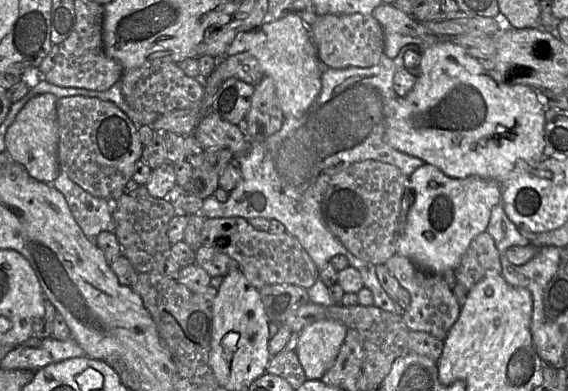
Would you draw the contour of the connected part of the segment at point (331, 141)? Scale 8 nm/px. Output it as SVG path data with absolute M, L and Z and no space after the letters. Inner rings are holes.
M406 45L398 55L391 59L383 54L377 64L370 67L347 67L343 69L324 68L321 78L321 91L309 108L300 117L285 117L282 127L263 142L251 142L248 152L238 158L241 165L242 179L230 192L229 199L222 203L215 195L203 201L200 215L207 218L242 217L275 219L281 222L286 233L294 237L312 259L320 272L335 255L344 255L349 266L357 269L362 277L364 287L373 295L374 306L398 313L396 303L382 288L375 266L353 255L327 228L321 216L323 195L331 179L351 164L365 160L375 160L396 166L405 176L410 176L425 162L417 157L392 148L385 140L388 117L393 113L394 101L398 97L393 89L395 73L404 67Z

